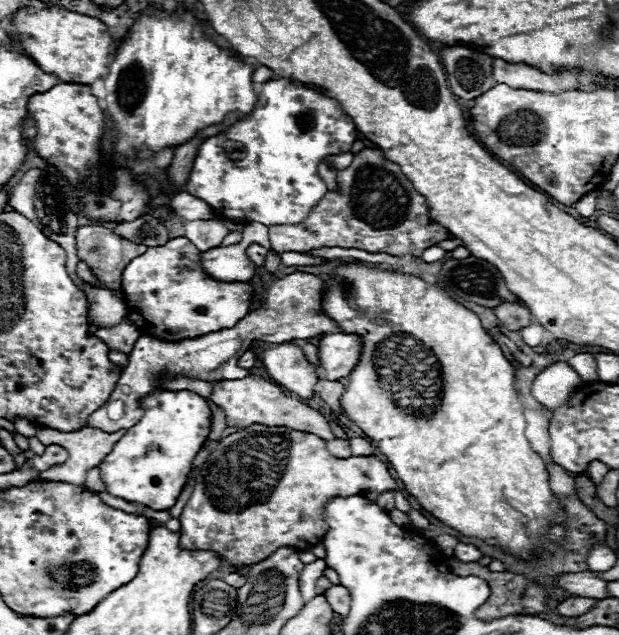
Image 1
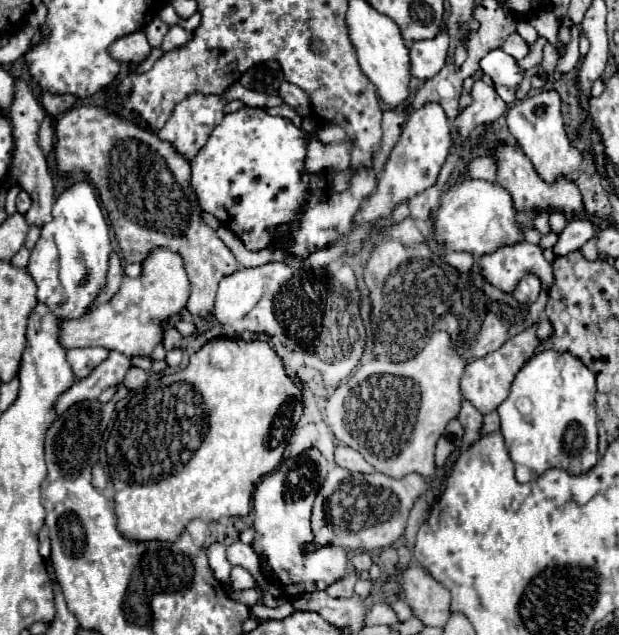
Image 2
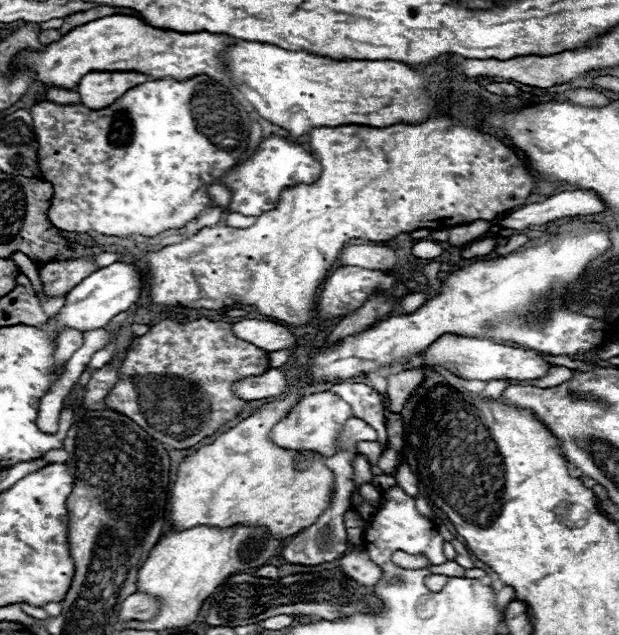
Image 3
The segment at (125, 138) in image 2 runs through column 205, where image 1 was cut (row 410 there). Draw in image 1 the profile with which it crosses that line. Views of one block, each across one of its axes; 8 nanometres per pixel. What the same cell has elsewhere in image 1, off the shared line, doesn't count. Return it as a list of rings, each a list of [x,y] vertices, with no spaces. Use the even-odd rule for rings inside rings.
[[[248,374],[246,378],[240,380],[220,380],[212,384],[212,396],[210,400],[224,410],[226,414],[226,426],[228,428],[246,428],[250,424],[266,424],[266,426],[288,426],[294,430],[302,430],[302,432],[312,432],[316,436],[320,436],[322,440],[330,440],[334,438],[334,434],[330,432],[330,426],[326,422],[326,418],[310,408],[308,404],[296,400],[294,396],[290,396],[286,390],[282,390],[280,386],[264,380],[262,376],[256,374]]]

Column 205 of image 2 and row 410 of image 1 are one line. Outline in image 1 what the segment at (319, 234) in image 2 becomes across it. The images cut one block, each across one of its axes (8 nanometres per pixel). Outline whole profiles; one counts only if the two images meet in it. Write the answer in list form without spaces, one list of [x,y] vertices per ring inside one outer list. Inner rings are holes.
[[[156,390],[144,398],[144,416],[134,424],[98,466],[112,496],[144,504],[152,510],[168,510],[182,492],[192,462],[210,434],[212,410],[208,402],[190,390]]]

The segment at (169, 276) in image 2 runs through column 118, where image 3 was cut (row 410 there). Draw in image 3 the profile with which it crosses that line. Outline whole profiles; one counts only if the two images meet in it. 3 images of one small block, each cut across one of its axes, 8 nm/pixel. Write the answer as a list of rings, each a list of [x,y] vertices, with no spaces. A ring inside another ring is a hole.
[[[310,394],[292,406],[290,412],[270,430],[270,440],[284,450],[314,450],[322,456],[334,456],[334,452],[338,452],[338,436],[350,416],[354,416],[352,408],[338,394]]]

